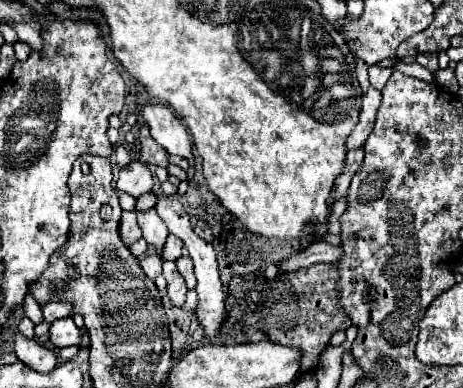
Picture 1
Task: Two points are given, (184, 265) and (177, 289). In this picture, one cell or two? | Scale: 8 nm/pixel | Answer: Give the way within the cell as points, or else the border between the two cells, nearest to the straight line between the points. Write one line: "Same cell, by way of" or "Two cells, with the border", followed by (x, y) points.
Two cells, with the border (175, 261), (177, 269), (179, 270), (179, 273), (182, 274), (183, 281), (186, 281), (187, 287), (189, 289)

